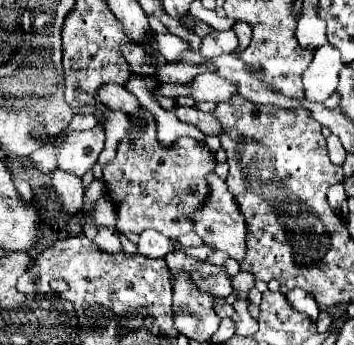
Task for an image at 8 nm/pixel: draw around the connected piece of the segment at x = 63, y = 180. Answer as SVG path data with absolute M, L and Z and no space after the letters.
M54 170L50 174L52 180L52 188L54 194L60 198L60 208L64 214L76 214L82 210L84 206L84 188L82 188L82 180L70 172L64 170Z

